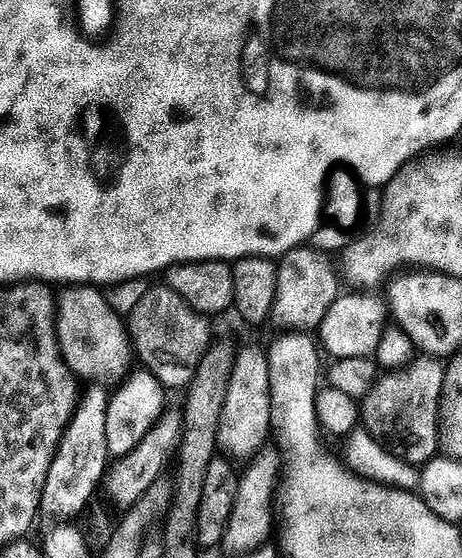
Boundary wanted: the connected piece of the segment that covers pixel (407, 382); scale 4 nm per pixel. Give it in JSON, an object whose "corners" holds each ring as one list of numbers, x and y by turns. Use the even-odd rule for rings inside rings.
{"corners":[[414,358,403,370,382,374,371,393,360,400,360,422,387,453,414,465,425,465,438,458,441,393,445,390,446,370,442,360]]}

